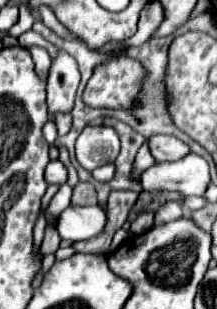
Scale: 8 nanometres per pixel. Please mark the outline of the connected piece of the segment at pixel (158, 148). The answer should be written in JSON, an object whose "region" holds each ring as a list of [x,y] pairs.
{"region":[[[153,135],[147,139],[147,143],[149,143],[151,155],[155,157],[157,163],[175,161],[175,159],[181,159],[183,155],[189,153],[189,147],[171,135]]]}

